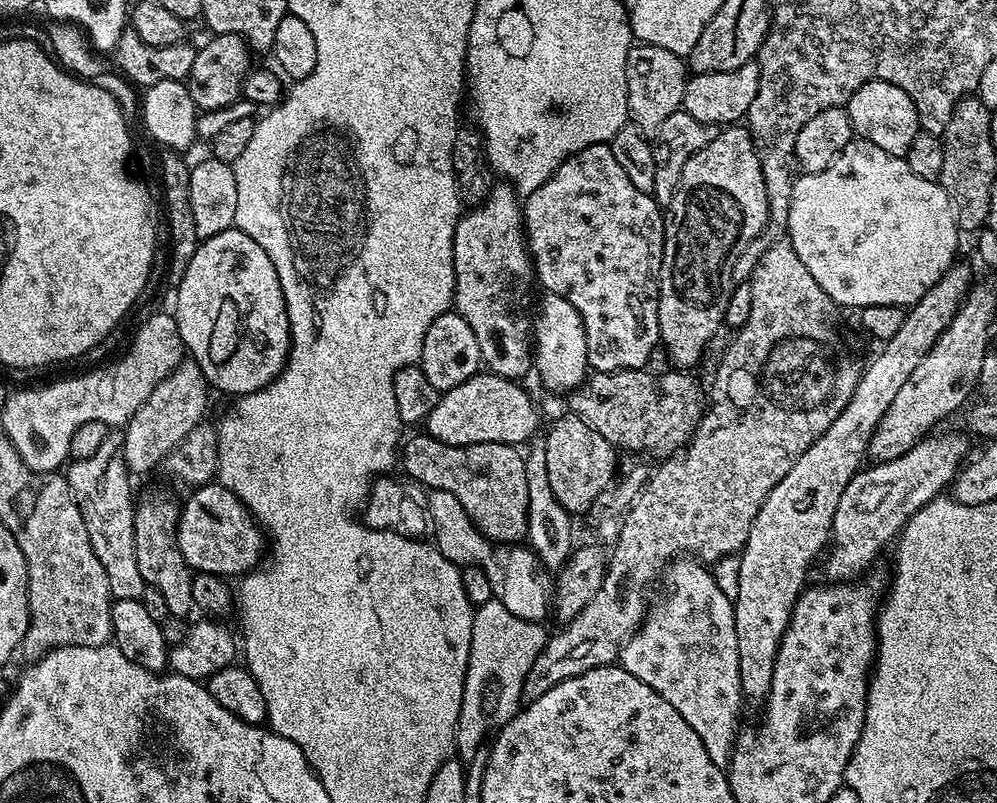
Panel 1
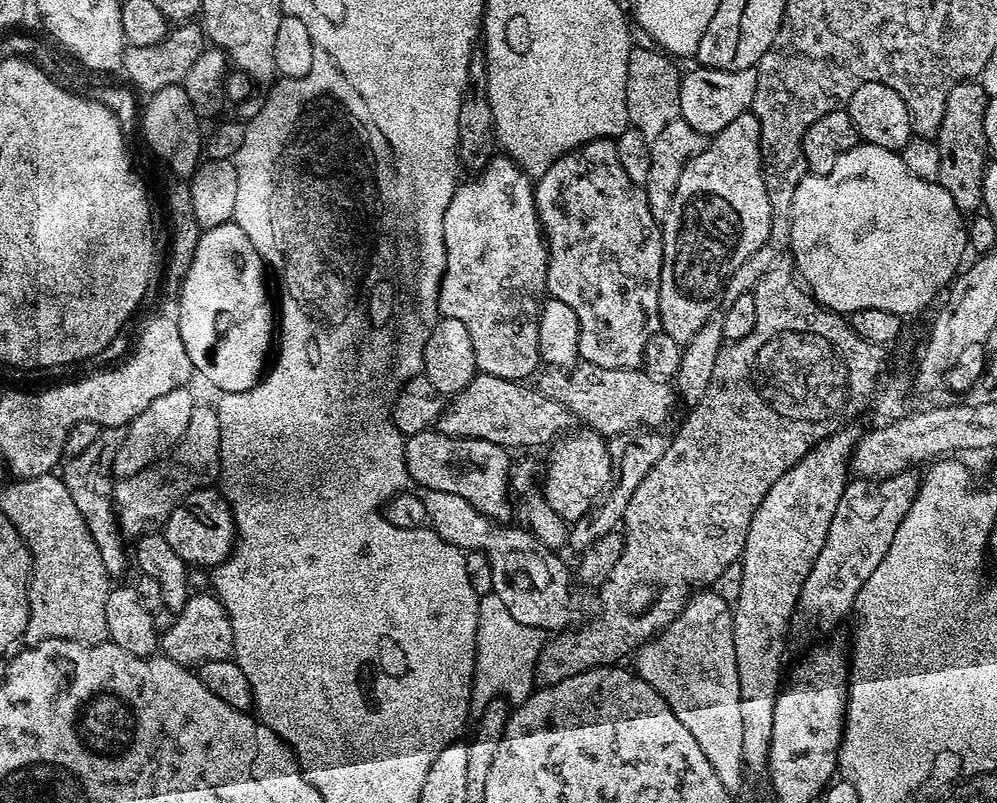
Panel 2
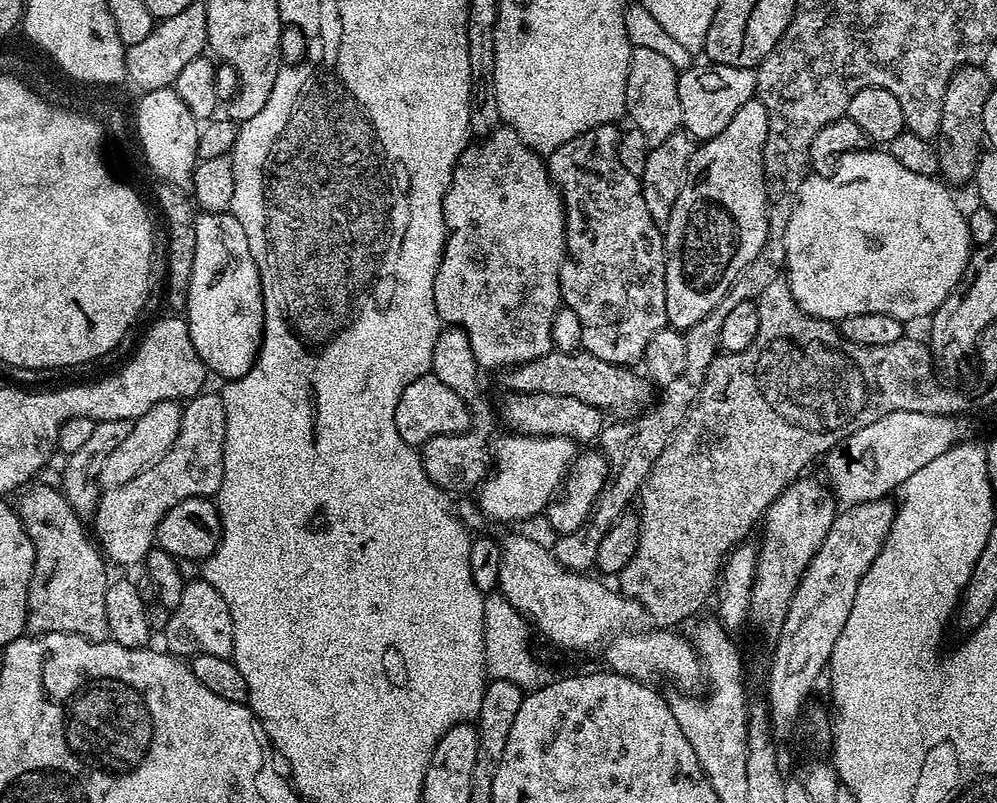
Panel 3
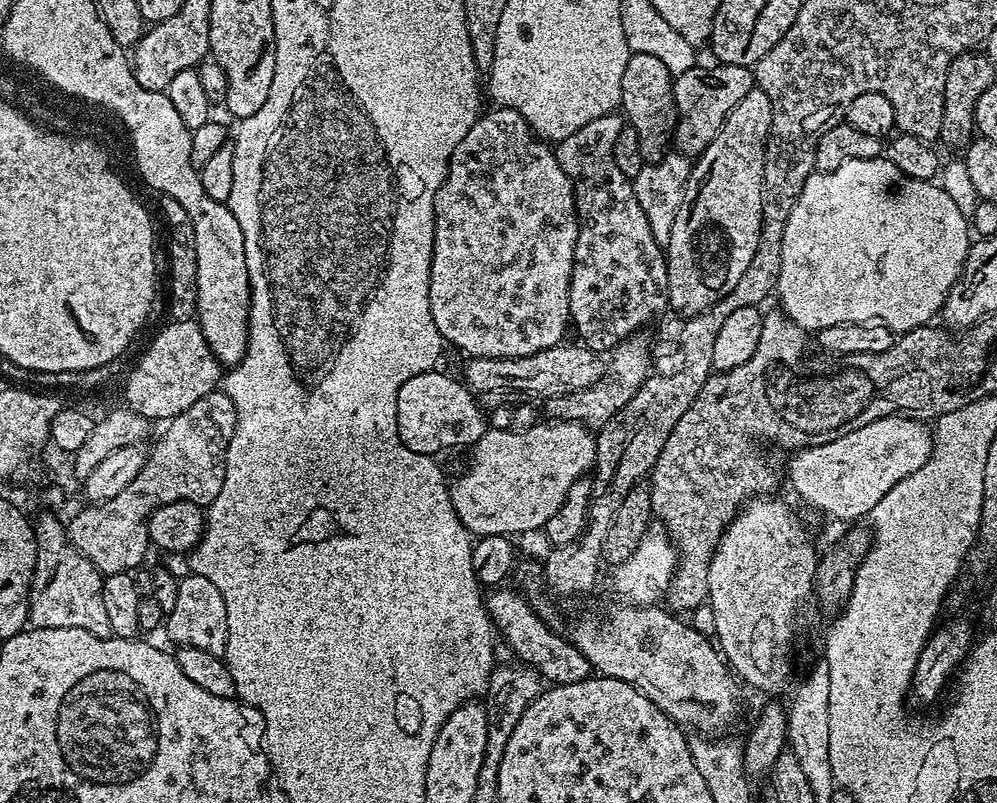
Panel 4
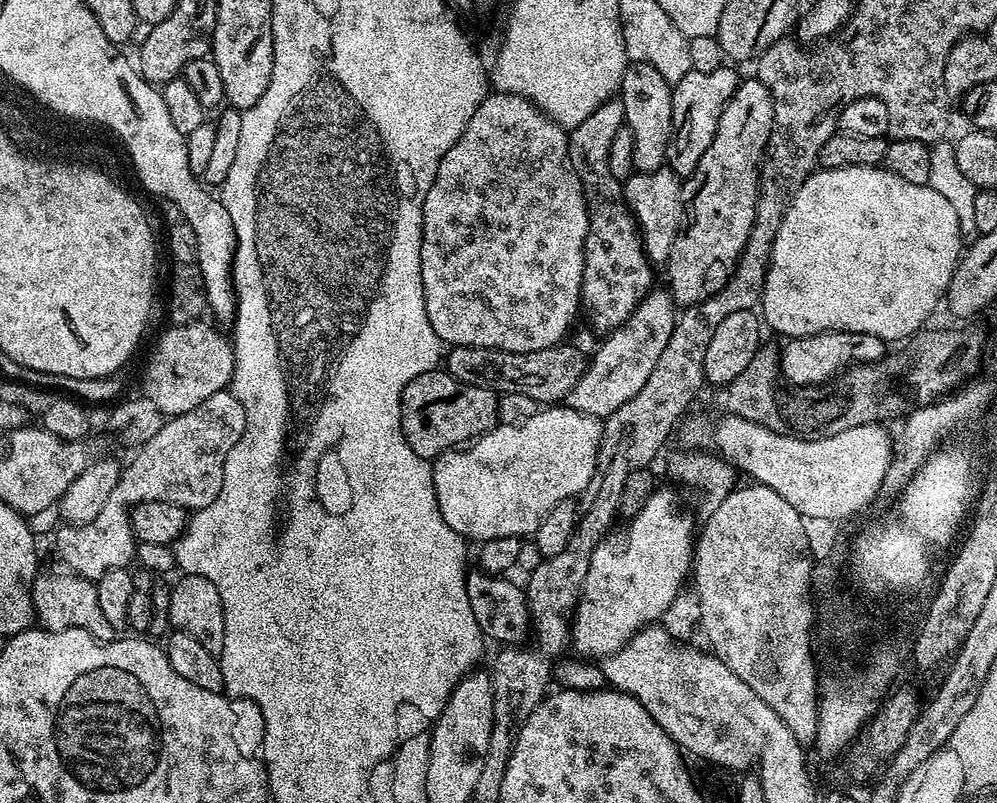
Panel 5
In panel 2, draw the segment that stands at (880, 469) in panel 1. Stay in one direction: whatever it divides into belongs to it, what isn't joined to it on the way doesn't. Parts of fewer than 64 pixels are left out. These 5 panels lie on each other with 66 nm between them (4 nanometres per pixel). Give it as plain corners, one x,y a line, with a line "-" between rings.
912,470
899,472
896,476
888,476
886,479
876,483
863,478
856,478
844,489
842,498
838,502
838,510
834,510
834,519
830,521
830,530
826,534
826,542
822,546
821,552
818,553
818,558
814,558
814,566
802,586
802,594
800,595
800,603
798,605
799,623
801,620
806,627
813,628
816,632
832,632
847,616
850,616
850,613
856,606
858,590
862,590
862,586
866,586
866,578
870,578
870,574
874,574
874,570
878,570
878,562
882,562
882,558
886,558
886,550
890,550
890,542
894,542
894,534
898,534
898,526
902,526
902,518
906,518
906,514
916,498
916,491
920,488
921,477
919,475
915,476
914,473
915,471

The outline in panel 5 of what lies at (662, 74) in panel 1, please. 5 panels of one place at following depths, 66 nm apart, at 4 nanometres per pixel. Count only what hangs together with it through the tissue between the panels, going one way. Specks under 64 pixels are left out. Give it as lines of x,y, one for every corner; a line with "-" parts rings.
629,63
628,68
622,74
618,98
624,107
625,125
632,132
634,138
636,149
632,166
635,171
653,172
665,167
668,149
672,143
672,90
673,85
668,84
666,78
662,78
662,74
658,74
658,70
654,70
654,66

